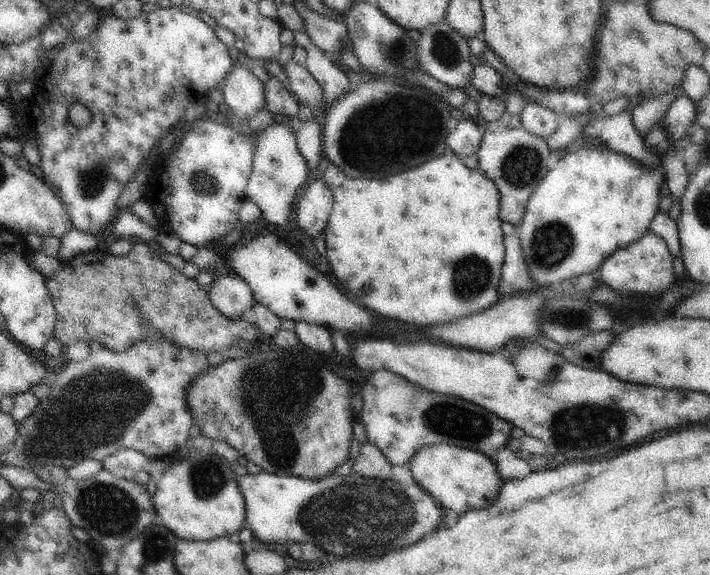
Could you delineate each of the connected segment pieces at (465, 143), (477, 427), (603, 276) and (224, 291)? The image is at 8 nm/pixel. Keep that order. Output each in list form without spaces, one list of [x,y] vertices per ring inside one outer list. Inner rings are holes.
[[[467,118],[450,132],[448,146],[460,160],[465,161],[468,156],[478,153],[482,138],[478,124],[472,118]]]
[[[382,370],[370,376],[362,392],[362,402],[363,406],[357,420],[364,424],[367,442],[378,446],[392,466],[409,464],[418,448],[422,446],[442,443],[469,450],[476,449],[496,463],[496,452],[504,450],[508,440],[512,439],[512,424],[498,418],[496,414],[458,396],[429,392],[426,388],[409,382],[391,371]],[[380,394],[406,396],[408,408],[400,406],[400,414],[385,414],[377,409],[379,404],[374,402],[375,397]]]
[[[649,231],[638,242],[622,250],[616,250],[600,266],[597,278],[612,291],[629,298],[662,296],[676,282],[673,269],[673,256],[670,254],[664,238]]]
[[[234,271],[217,273],[214,284],[207,293],[214,308],[224,314],[230,320],[240,318],[251,318],[251,311],[254,308],[254,298],[250,286],[235,274]]]

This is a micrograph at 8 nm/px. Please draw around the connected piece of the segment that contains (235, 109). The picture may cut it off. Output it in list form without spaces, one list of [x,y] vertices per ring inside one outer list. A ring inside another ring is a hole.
[[[236,66],[221,85],[224,93],[224,104],[222,108],[230,109],[234,115],[241,119],[242,123],[254,118],[258,112],[265,108],[264,84],[251,72]]]

